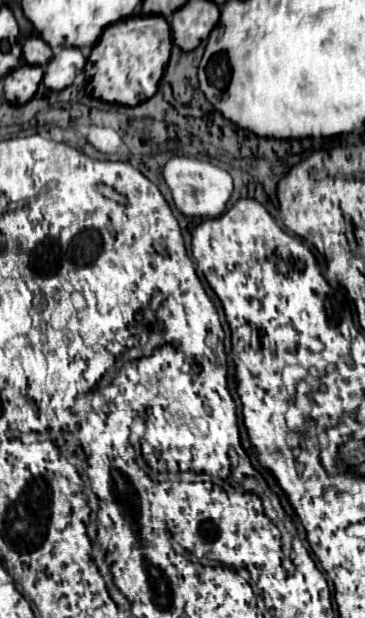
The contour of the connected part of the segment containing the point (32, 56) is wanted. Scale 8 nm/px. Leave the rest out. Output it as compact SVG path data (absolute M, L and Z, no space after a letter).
M28 38L26 44L22 46L22 56L28 64L46 66L52 58L52 50L42 38Z

